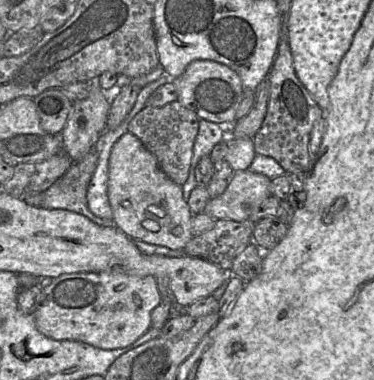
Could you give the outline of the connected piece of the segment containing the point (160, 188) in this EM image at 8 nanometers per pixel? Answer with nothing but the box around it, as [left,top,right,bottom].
[108,133,194,250]

